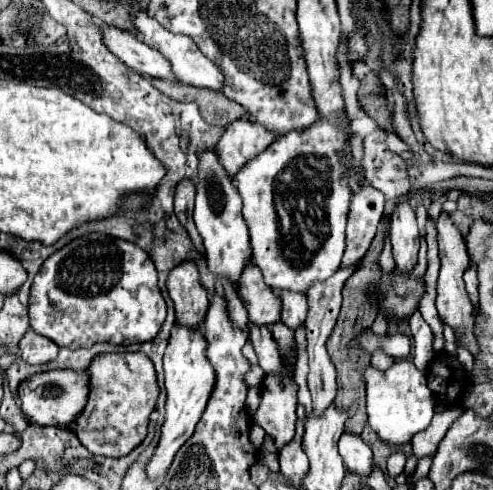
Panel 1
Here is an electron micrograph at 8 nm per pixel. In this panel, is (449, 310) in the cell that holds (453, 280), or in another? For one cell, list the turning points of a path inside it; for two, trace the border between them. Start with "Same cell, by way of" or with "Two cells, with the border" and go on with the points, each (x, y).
Same cell, by way of (451, 295)

